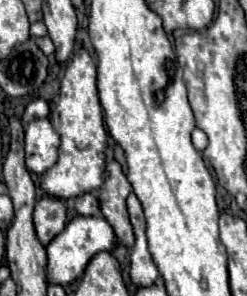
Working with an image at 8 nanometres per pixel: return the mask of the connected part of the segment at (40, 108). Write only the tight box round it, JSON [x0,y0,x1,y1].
[21,98,49,125]

